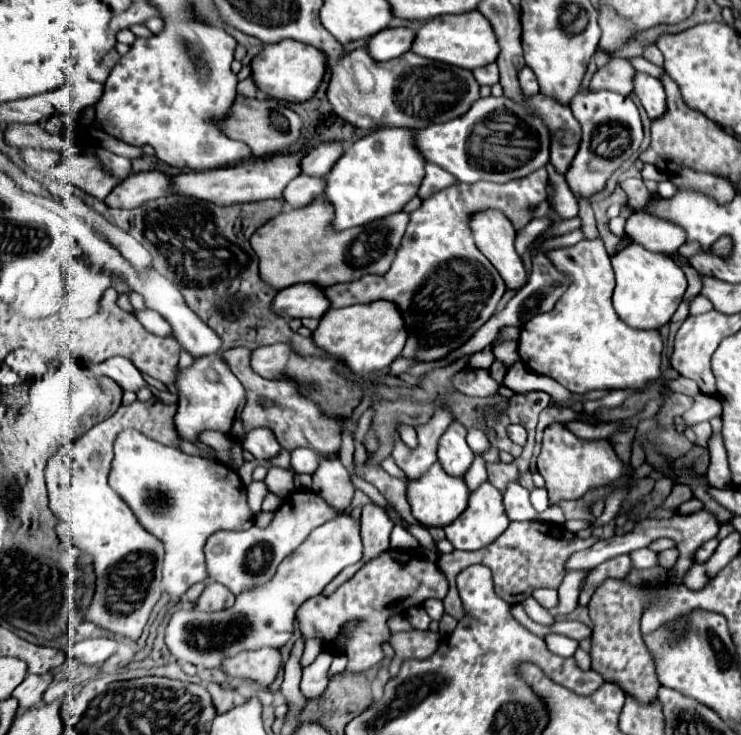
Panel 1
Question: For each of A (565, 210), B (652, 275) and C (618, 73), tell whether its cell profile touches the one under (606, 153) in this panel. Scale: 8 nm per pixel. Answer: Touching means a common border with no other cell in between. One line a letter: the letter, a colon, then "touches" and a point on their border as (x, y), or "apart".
A: touches (570, 187)
B: apart
C: touches (609, 91)

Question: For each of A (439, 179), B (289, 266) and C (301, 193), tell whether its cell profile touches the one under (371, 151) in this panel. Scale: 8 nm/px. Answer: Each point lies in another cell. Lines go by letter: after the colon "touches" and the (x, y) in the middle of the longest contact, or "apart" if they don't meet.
A: touches (422, 179)
B: touches (355, 226)
C: touches (324, 187)

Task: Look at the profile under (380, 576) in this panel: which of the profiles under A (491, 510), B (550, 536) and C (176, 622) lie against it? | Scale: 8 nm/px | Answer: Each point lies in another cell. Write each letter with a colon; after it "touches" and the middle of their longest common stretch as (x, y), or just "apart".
A: apart
B: touches (445, 577)
C: touches (303, 603)

